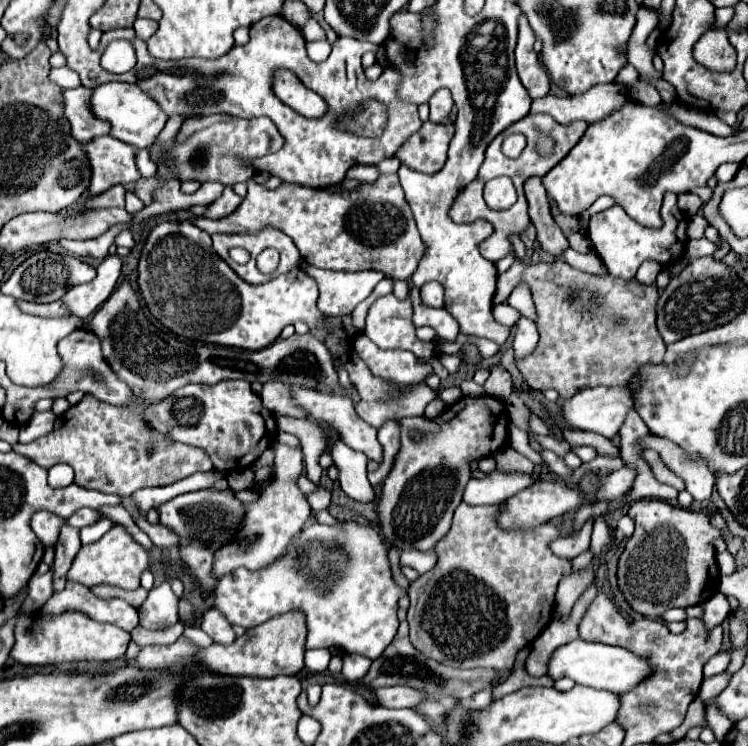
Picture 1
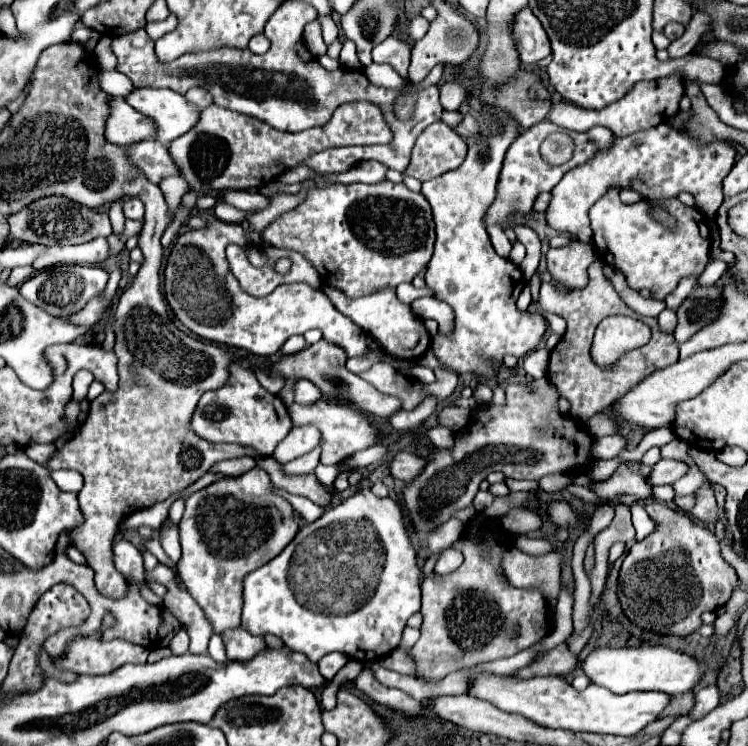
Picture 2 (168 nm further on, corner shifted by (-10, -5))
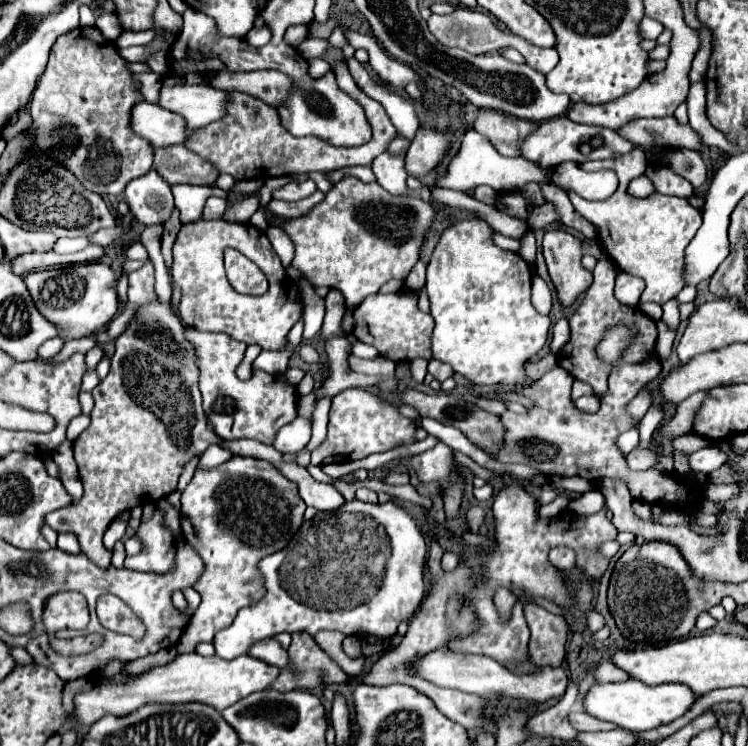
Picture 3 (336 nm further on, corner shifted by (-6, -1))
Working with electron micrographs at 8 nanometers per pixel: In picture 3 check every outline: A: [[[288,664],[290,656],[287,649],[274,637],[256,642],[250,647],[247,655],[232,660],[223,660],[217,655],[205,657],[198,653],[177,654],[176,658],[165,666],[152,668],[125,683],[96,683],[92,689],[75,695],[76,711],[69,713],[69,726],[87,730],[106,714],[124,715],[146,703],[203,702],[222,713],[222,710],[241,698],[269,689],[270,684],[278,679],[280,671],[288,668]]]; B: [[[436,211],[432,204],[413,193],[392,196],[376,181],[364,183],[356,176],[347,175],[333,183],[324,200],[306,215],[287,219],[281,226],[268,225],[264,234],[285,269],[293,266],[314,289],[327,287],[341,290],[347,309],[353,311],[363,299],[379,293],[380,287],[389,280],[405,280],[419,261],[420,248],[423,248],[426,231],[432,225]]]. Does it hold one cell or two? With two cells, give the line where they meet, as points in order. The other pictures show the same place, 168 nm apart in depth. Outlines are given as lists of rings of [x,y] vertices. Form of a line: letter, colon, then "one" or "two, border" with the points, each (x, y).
A: two, border (247, 655), (249, 654), (257, 659), (266, 661), (279, 671)
B: two, border (280, 227), (290, 236), (294, 245), (291, 264)

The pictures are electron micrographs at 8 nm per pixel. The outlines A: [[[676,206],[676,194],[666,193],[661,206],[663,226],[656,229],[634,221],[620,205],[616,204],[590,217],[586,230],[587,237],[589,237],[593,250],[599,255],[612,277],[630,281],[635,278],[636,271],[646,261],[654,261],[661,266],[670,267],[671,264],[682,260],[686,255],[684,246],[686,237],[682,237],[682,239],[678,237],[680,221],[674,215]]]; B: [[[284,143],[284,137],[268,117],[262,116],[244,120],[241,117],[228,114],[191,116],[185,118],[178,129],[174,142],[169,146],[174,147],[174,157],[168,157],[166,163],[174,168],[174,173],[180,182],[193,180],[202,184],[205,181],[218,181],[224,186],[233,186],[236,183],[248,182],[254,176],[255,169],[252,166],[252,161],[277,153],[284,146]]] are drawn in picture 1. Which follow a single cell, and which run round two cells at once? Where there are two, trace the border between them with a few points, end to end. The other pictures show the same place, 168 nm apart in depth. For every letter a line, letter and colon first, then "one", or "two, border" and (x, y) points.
A: one
B: one

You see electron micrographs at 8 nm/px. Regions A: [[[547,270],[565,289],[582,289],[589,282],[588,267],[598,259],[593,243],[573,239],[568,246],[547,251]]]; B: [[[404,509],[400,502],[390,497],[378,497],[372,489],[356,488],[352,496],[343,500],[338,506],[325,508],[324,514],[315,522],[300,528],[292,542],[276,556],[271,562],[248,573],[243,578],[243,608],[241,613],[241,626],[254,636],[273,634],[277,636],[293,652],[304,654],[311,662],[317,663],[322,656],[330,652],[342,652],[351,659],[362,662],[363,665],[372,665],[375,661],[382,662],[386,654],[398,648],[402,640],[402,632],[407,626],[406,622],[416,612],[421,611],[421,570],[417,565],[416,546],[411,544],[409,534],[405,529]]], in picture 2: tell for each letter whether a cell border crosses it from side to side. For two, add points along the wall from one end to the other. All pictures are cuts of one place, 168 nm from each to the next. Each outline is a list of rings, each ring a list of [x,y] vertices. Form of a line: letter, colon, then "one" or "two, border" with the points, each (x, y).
A: one
B: one

